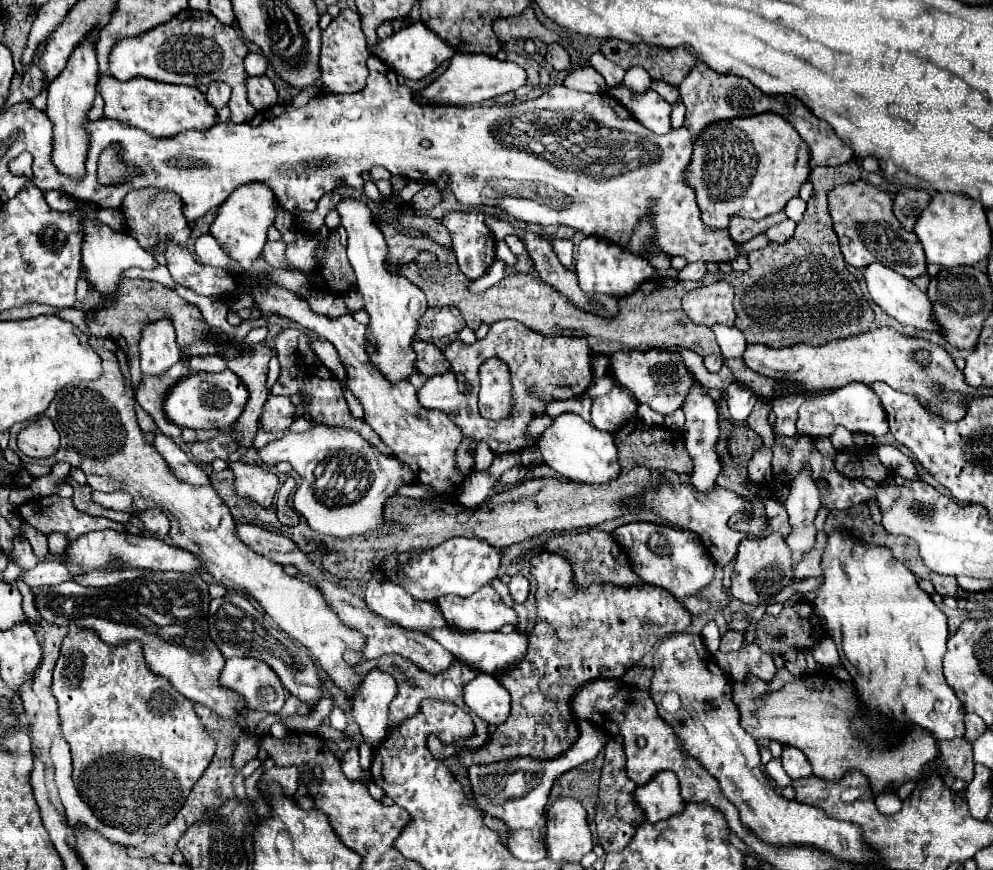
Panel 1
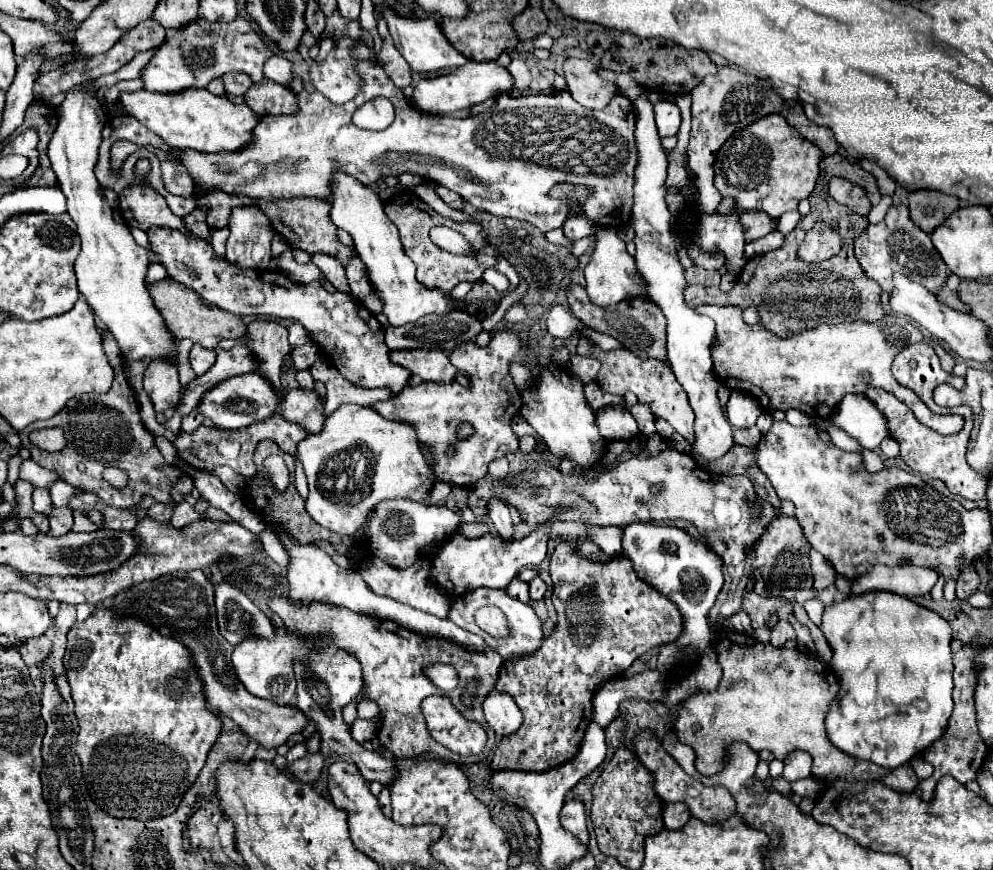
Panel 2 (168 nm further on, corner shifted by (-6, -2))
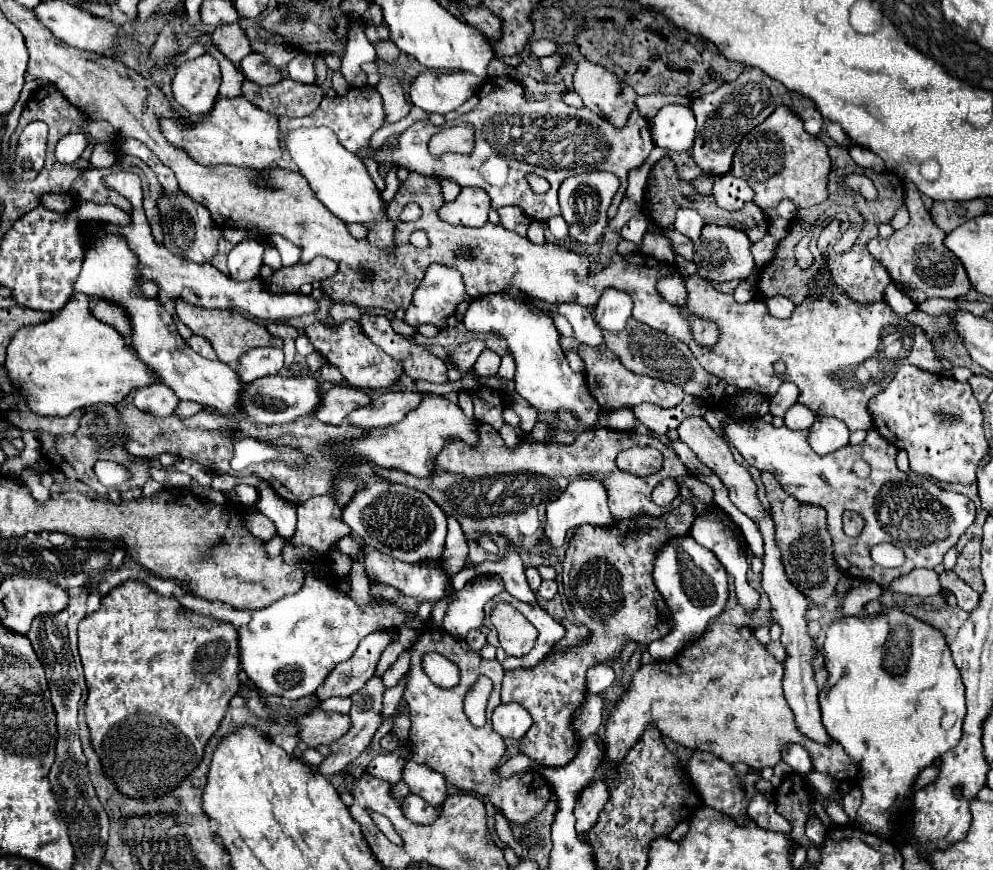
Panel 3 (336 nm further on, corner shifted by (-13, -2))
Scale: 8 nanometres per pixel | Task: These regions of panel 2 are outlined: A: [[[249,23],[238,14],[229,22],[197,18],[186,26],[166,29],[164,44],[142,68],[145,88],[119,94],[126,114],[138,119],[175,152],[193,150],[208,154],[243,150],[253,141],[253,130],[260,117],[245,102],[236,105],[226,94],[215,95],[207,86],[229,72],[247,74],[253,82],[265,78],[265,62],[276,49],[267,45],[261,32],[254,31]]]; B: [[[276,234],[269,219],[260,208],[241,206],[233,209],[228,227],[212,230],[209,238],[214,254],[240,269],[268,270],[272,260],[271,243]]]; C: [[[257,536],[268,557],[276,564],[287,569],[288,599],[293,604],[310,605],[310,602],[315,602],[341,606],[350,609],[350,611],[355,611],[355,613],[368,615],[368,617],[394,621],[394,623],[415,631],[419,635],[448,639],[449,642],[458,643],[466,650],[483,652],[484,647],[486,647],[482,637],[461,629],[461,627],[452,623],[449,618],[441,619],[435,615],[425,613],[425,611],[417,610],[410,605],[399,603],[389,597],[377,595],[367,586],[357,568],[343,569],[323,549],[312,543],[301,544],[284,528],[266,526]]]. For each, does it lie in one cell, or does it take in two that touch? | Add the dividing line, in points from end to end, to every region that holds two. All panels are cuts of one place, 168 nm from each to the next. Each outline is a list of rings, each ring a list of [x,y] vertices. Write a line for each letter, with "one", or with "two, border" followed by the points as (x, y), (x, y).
A: two, border (206, 88), (187, 88), (166, 94), (143, 89)
B: two, border (228, 227), (229, 233), (225, 241), (224, 257)
C: two, border (272, 527), (271, 529), (288, 558), (286, 568)

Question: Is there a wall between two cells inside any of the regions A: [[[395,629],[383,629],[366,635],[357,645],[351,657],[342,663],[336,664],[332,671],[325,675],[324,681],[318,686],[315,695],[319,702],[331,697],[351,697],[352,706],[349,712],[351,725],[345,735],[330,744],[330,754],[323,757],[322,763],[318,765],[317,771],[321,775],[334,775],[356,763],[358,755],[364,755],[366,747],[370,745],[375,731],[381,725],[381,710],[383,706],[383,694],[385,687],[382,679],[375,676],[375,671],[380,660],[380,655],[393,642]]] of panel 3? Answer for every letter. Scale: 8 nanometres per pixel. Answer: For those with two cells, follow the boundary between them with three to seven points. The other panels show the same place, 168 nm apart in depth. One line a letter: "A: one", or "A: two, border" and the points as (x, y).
A: two, border (374, 676), (362, 686), (351, 698)

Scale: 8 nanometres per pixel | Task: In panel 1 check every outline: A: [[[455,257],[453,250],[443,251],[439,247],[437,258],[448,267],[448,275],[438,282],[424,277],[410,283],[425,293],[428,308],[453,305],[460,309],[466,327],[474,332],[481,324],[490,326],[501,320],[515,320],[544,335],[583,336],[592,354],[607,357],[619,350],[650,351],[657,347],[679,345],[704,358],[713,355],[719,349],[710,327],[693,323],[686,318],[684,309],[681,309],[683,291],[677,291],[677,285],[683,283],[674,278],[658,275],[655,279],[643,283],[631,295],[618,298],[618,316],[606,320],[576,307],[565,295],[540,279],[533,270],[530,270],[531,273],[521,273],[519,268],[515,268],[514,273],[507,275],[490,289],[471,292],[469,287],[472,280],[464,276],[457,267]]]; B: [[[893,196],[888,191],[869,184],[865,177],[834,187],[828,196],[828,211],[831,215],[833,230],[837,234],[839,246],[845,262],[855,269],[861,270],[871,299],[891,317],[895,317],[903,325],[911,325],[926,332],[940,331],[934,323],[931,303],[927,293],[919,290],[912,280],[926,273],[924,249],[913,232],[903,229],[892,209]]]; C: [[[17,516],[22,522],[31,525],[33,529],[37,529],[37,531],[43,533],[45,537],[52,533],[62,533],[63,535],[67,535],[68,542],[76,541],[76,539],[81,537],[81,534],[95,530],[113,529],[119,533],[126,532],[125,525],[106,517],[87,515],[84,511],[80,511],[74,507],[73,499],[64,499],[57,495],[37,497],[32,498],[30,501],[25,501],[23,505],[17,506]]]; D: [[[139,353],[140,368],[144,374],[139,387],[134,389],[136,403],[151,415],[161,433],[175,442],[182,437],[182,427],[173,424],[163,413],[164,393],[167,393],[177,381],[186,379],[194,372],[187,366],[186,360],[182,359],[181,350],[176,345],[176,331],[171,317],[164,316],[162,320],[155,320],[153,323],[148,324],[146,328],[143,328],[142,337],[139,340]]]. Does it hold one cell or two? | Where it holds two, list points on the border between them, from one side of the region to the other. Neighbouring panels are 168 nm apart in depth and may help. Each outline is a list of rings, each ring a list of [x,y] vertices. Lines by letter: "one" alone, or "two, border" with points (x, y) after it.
A: one
B: two, border (861, 270), (869, 263), (878, 261), (911, 280)
C: one
D: two, border (182, 359), (175, 362), (162, 375), (144, 374)

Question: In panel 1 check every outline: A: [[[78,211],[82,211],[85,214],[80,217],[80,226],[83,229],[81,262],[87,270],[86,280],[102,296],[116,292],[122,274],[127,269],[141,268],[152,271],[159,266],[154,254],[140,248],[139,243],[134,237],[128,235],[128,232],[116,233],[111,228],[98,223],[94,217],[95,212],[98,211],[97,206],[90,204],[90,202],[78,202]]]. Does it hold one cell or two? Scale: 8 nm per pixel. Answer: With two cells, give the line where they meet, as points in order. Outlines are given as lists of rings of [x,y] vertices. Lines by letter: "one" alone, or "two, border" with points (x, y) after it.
A: one

